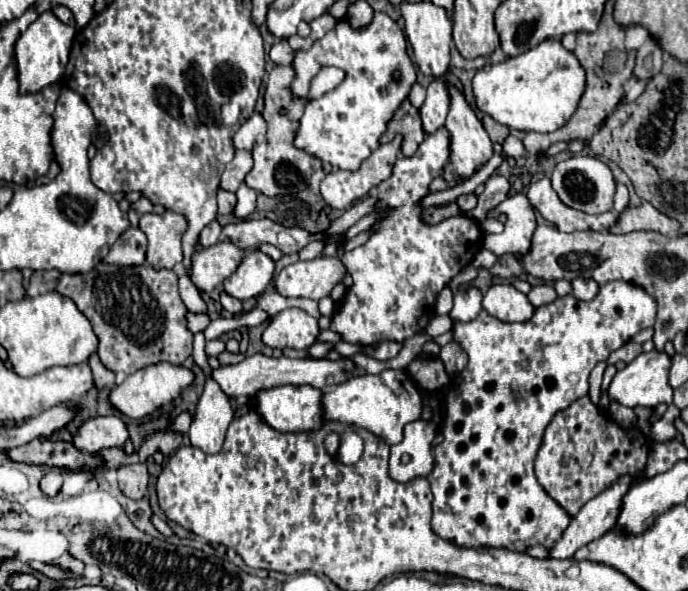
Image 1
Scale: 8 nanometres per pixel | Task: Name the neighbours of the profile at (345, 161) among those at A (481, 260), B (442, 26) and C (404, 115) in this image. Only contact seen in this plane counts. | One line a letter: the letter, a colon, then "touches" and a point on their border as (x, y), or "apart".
A: apart
B: touches (405, 36)
C: touches (392, 116)

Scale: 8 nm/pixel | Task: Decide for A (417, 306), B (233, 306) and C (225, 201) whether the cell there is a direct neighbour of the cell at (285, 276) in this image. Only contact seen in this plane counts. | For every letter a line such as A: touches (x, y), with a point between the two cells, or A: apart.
A: touches (343, 264)
B: apart
C: apart

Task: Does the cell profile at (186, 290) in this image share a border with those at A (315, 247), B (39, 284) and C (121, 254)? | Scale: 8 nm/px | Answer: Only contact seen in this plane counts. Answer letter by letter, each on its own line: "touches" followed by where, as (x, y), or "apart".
A: apart
B: touches (179, 293)
C: apart

